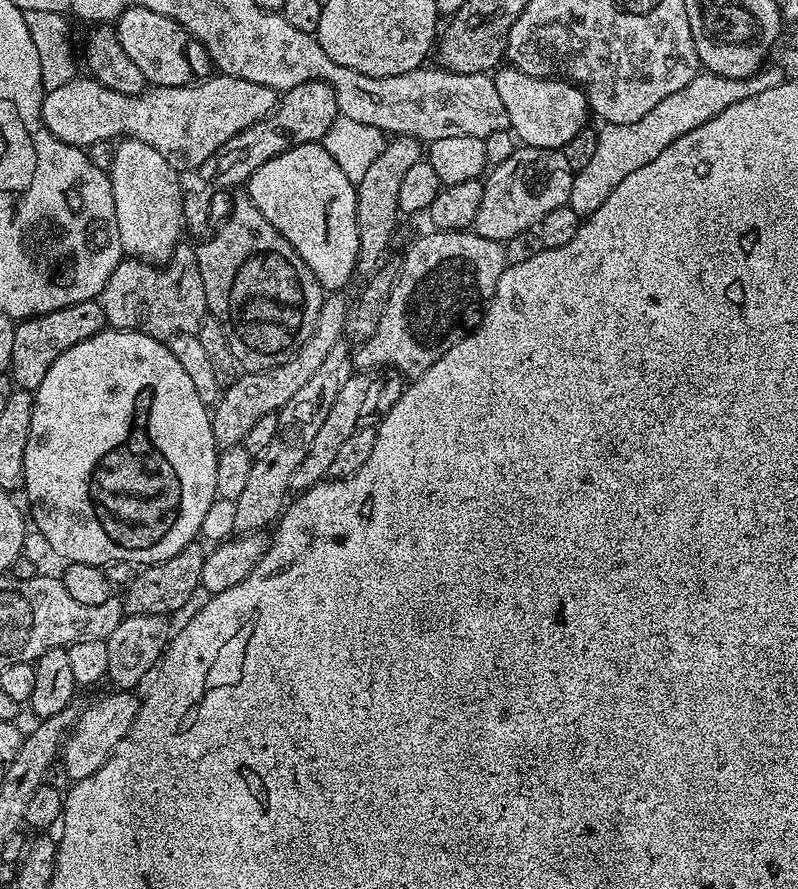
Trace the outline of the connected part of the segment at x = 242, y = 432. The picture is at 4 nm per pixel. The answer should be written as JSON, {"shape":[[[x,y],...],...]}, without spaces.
{"shape":[[[325,295],[322,306],[318,310],[318,322],[314,326],[314,334],[306,338],[306,342],[286,362],[274,366],[270,370],[258,370],[257,372],[244,372],[237,375],[231,384],[221,391],[219,400],[211,409],[212,433],[217,449],[225,449],[236,445],[243,445],[246,434],[250,434],[251,428],[266,414],[277,414],[280,409],[306,386],[306,381],[318,371],[318,366],[326,362],[326,354],[334,350],[334,346],[340,340],[345,339],[348,328],[349,301],[343,300],[343,295]]]}

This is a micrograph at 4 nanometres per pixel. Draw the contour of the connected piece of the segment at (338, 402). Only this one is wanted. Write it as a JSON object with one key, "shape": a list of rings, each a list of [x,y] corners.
{"shape":[[[395,368],[360,370],[353,374],[344,383],[342,390],[338,390],[338,398],[334,398],[334,406],[330,406],[330,414],[326,414],[326,422],[322,422],[314,443],[310,445],[310,454],[306,454],[306,458],[302,458],[301,464],[294,469],[294,475],[290,477],[291,491],[296,494],[305,492],[325,479],[330,465],[334,463],[334,454],[338,454],[342,442],[346,442],[350,434],[358,434],[358,430],[376,428],[385,414],[392,409],[394,402],[398,402],[405,387],[405,377],[401,376]]]}

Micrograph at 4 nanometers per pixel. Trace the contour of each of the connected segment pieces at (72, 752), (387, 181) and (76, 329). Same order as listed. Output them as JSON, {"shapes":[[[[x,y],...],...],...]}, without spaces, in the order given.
{"shapes":[[[[114,690],[111,696],[98,699],[95,704],[84,708],[71,733],[60,748],[60,762],[64,764],[69,781],[78,782],[97,772],[112,755],[114,746],[121,741],[133,725],[140,709],[141,697],[132,690]]],[[[393,135],[387,141],[382,150],[382,154],[378,154],[378,158],[374,158],[374,163],[368,167],[366,174],[356,184],[356,217],[358,218],[358,258],[356,259],[355,275],[360,278],[367,278],[385,263],[388,247],[392,244],[392,235],[396,232],[396,223],[402,219],[402,213],[398,206],[398,193],[402,186],[402,182],[406,173],[409,172],[410,166],[414,166],[422,159],[422,144],[414,136],[397,136]]],[[[99,299],[74,302],[74,306],[19,321],[14,330],[14,354],[10,369],[13,384],[17,389],[35,393],[36,388],[42,386],[42,378],[46,378],[46,370],[50,370],[50,366],[54,366],[54,362],[70,350],[70,346],[78,346],[78,342],[86,342],[86,338],[105,331],[107,323]]]]}

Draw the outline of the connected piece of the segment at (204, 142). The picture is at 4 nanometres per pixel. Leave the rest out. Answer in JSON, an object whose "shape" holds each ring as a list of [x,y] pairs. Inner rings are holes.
{"shape":[[[219,74],[209,75],[186,86],[148,86],[137,96],[120,94],[118,90],[102,86],[94,78],[87,79],[75,78],[58,89],[45,91],[40,117],[50,134],[70,146],[85,150],[94,142],[115,141],[117,138],[146,142],[146,146],[154,146],[154,150],[158,150],[158,154],[162,154],[162,158],[166,158],[166,162],[170,162],[170,166],[181,174],[195,173],[221,146],[230,142],[230,138],[266,119],[278,103],[278,94],[270,86],[258,86],[258,82],[246,82],[242,78]]]}

